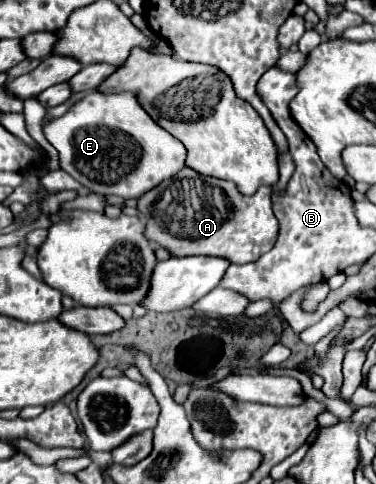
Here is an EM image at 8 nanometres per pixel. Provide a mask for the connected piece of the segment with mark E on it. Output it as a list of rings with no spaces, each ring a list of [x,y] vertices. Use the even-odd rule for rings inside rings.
[[[88,93],[66,115],[44,125],[46,139],[60,153],[60,167],[98,195],[138,199],[184,167],[186,149],[140,107],[132,93]]]

